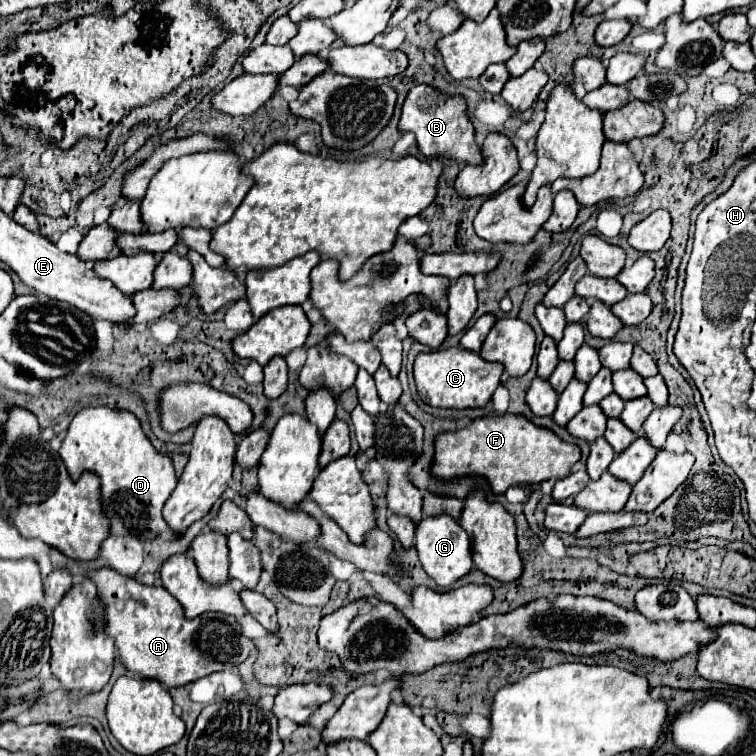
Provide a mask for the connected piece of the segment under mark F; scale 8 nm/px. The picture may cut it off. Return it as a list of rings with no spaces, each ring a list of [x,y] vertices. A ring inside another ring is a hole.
[[[498,414],[498,416],[484,416],[476,418],[470,426],[454,432],[442,432],[436,436],[436,456],[434,456],[434,466],[432,474],[442,480],[450,480],[456,476],[466,476],[466,474],[480,474],[490,480],[492,492],[502,494],[510,486],[536,486],[544,480],[560,480],[566,478],[572,472],[572,466],[580,460],[580,448],[576,444],[564,442],[558,434],[544,426],[536,426],[530,422],[524,414]]]

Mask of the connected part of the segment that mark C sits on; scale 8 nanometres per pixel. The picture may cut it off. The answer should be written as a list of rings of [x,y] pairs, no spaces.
[[[462,346],[420,352],[414,362],[414,380],[418,394],[424,402],[438,408],[480,408],[492,400],[494,390],[500,384],[504,366],[500,362],[486,362],[478,352]]]

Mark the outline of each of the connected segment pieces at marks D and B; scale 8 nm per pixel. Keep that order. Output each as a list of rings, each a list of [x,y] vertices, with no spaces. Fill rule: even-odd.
[[[110,406],[82,408],[62,440],[60,456],[72,480],[84,470],[96,472],[102,480],[102,512],[110,520],[112,536],[136,536],[138,540],[154,540],[164,532],[172,532],[162,518],[162,508],[176,488],[174,464],[160,454],[144,434],[140,420],[130,410]]]
[[[418,84],[414,86],[402,106],[402,116],[398,122],[398,130],[412,130],[416,134],[418,148],[424,156],[448,156],[454,158],[456,164],[478,166],[484,162],[480,148],[474,142],[474,128],[470,118],[466,116],[466,104],[462,98],[446,98],[438,90]]]

